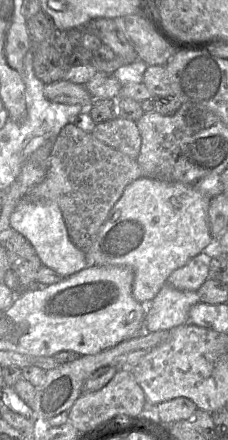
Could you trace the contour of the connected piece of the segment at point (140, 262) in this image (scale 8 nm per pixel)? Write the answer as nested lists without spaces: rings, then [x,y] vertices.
[[[141,176],[130,183],[111,209],[86,252],[88,266],[125,266],[134,273],[132,295],[148,305],[173,271],[200,253],[212,254],[207,212],[209,198],[196,187]]]

